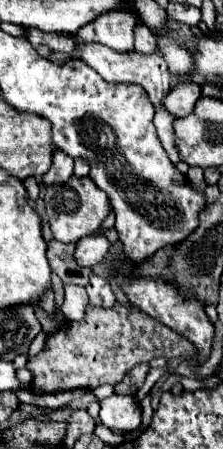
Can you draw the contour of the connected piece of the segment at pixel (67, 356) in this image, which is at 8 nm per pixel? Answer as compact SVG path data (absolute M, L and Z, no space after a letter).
M116 303L110 309L88 305L86 317L82 321L66 323L56 333L52 333L48 337L46 347L36 357L30 357L28 369L34 373L32 385L34 385L36 393L56 393L56 391L70 391L70 389L80 389L80 387L82 389L88 389L88 387L94 389L102 383L116 385L138 363L148 363L154 357L166 357L166 359L184 357L184 359L190 359L192 355L194 355L194 347L188 339L184 339L182 335L178 335L170 327L162 325L160 321L148 317L144 311L140 311L132 303Z

